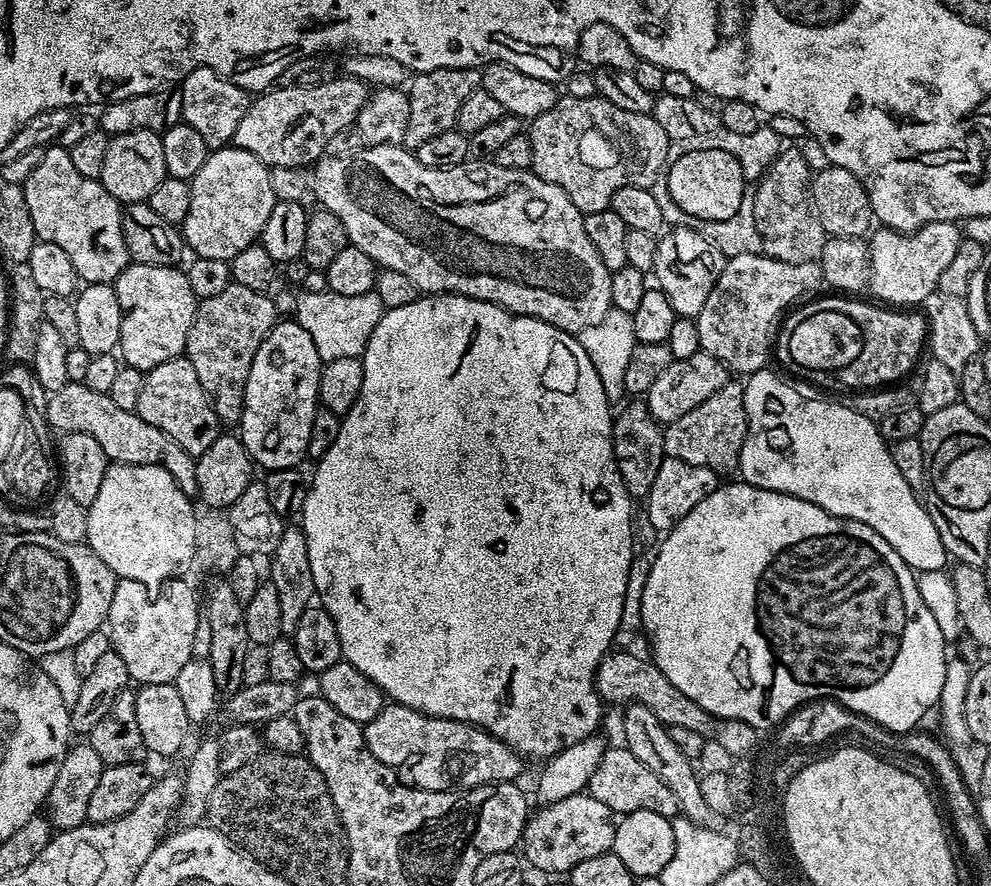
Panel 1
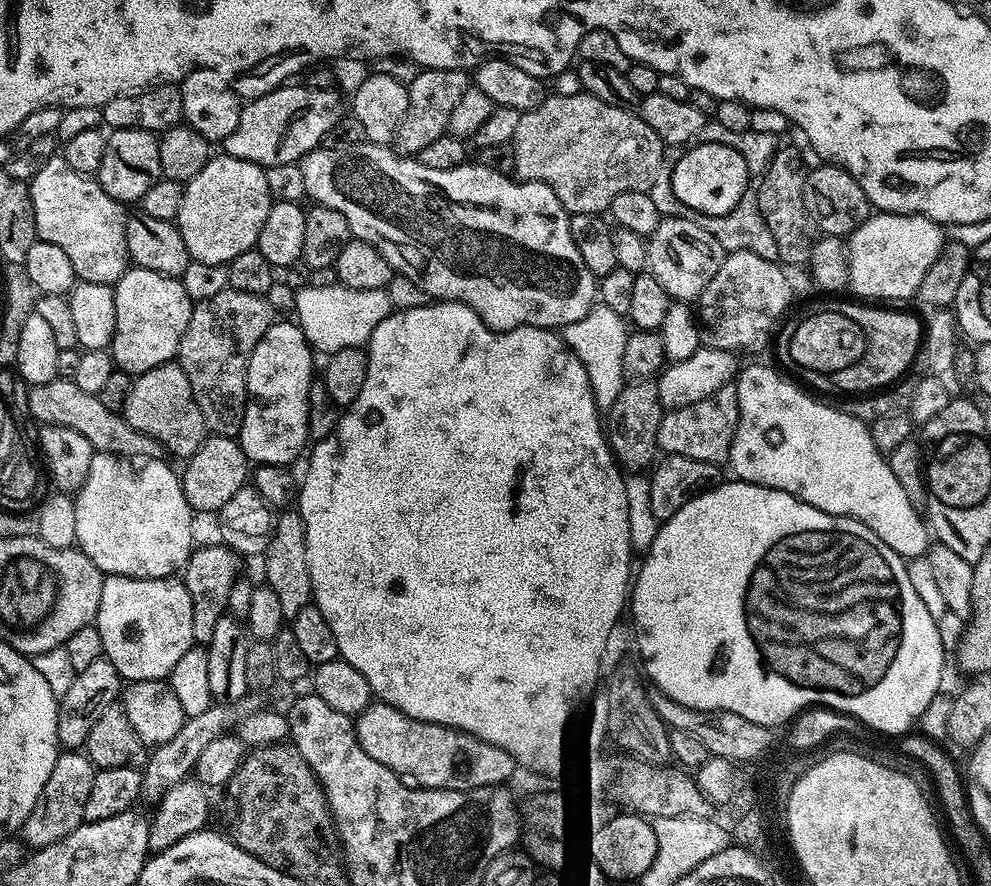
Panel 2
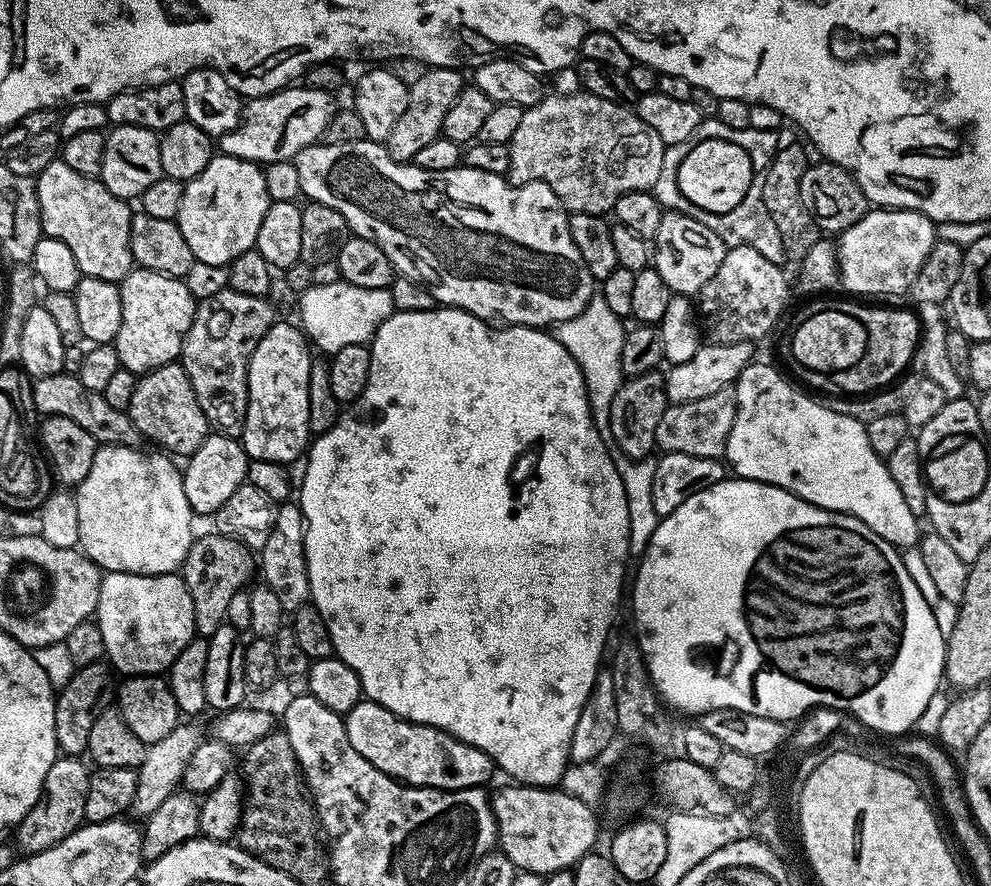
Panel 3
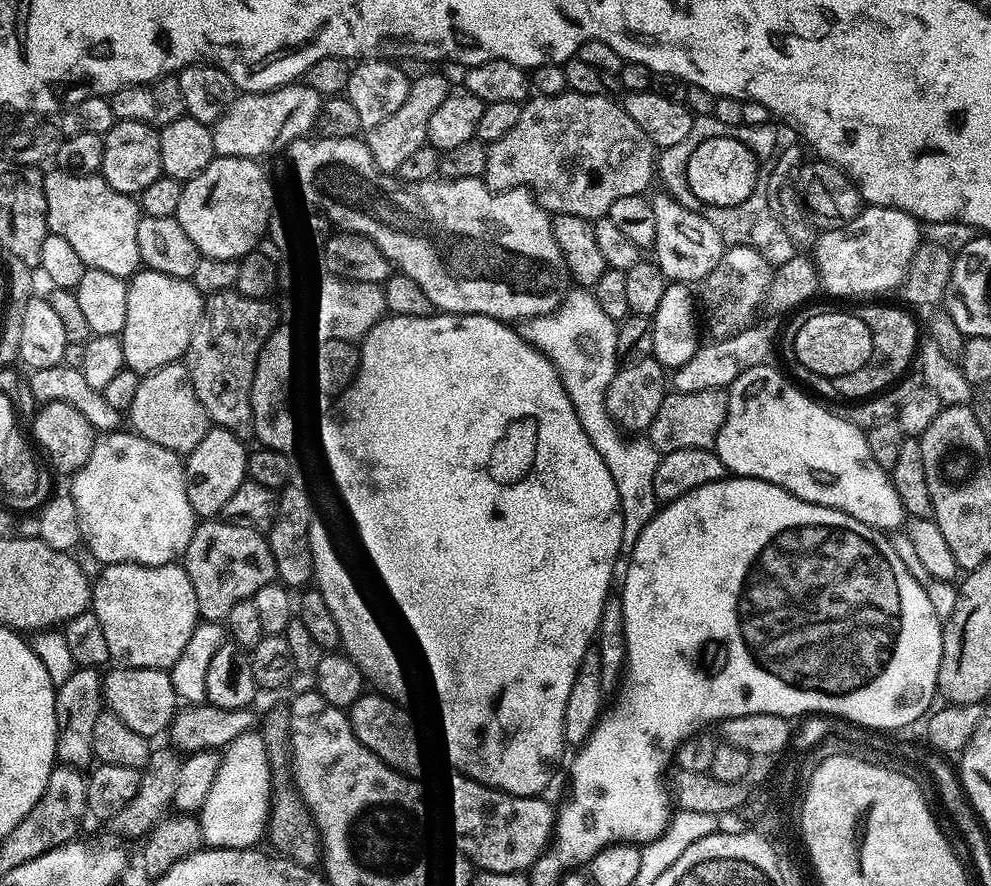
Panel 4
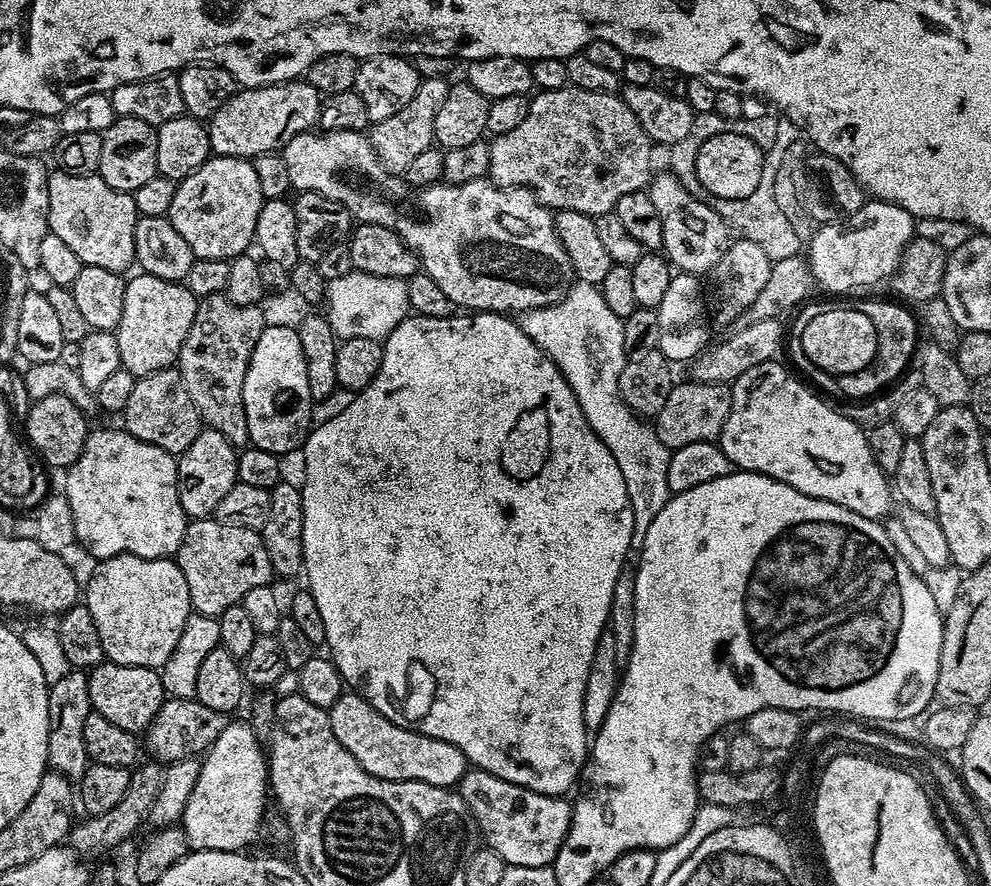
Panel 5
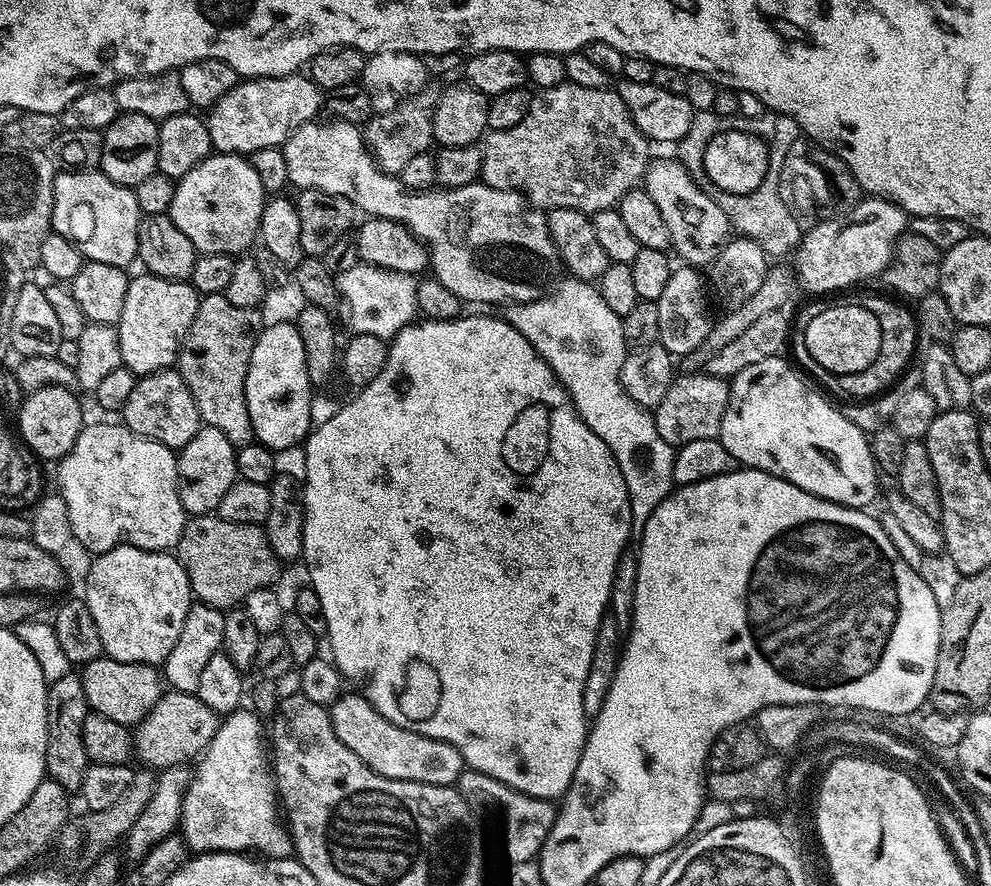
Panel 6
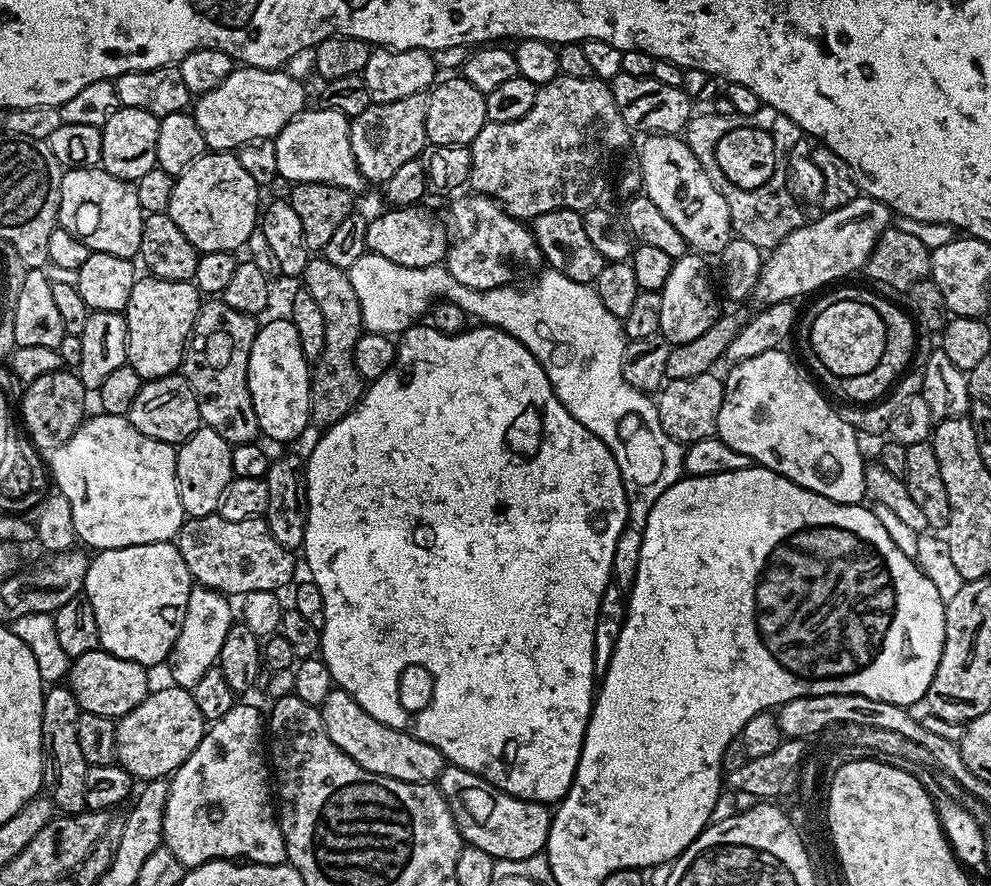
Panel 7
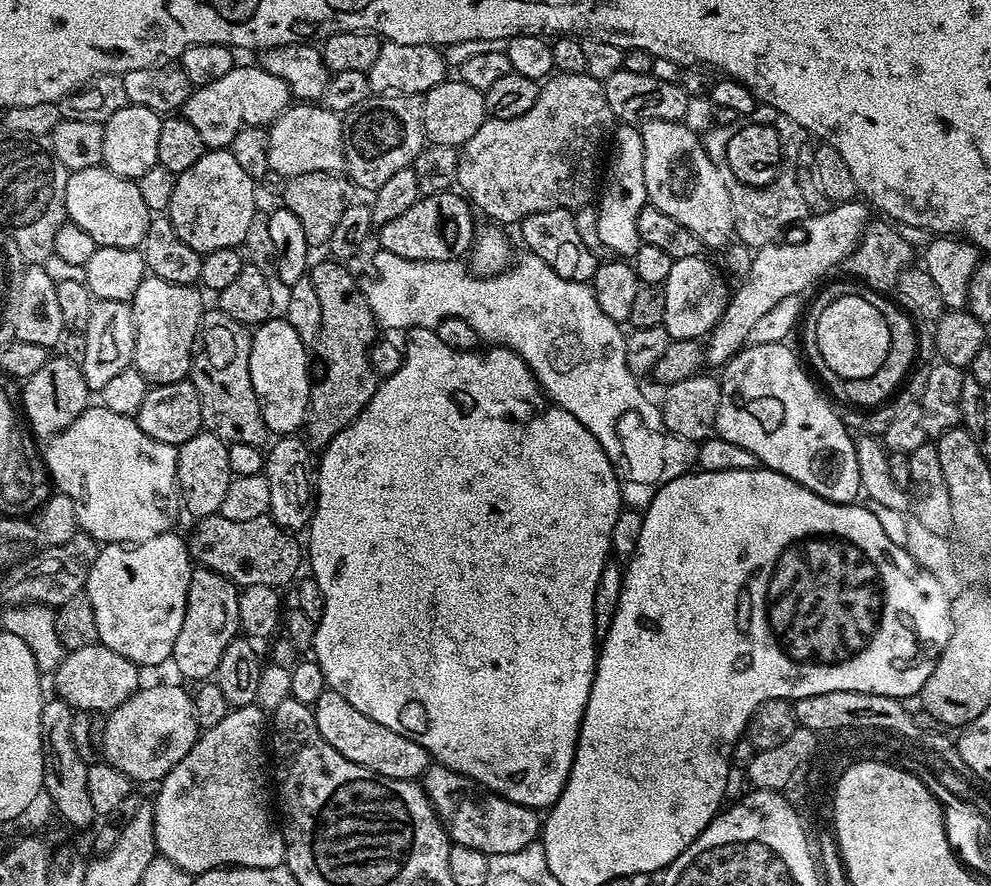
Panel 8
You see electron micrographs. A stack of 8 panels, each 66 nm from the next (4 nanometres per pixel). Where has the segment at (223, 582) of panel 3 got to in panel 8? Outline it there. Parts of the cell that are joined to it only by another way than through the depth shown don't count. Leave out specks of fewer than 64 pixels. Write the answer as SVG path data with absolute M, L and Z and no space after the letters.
M219 514L202 516L193 523L190 535L186 543L193 561L201 568L222 574L237 586L270 586L280 590L283 584L291 585L297 579L300 560L302 564L301 541L299 544L293 533L279 528L271 515L250 518L247 522L230 522L230 518Z

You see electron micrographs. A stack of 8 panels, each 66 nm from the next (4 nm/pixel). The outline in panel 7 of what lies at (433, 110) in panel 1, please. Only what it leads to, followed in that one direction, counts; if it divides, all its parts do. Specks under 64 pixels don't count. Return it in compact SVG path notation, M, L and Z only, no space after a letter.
M427 95L408 96L385 104L369 104L362 114L351 117L349 126L350 149L354 162L369 185L383 186L406 162L417 159L428 144L426 134Z

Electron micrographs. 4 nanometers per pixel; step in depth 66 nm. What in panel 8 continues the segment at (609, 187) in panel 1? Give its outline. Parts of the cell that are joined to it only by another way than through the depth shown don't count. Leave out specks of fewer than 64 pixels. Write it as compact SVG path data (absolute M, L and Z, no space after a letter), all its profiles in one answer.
M556 72L543 81L540 97L526 114L518 114L518 118L505 120L485 119L482 126L459 149L460 161L456 184L459 191L477 209L480 208L489 216L489 221L497 225L519 225L521 220L530 214L538 214L538 210L554 210L555 208L583 208L593 203L598 192L596 175L601 175L600 147L604 144L604 135L613 127L614 117L606 102L604 85L601 81L588 75L566 74Z

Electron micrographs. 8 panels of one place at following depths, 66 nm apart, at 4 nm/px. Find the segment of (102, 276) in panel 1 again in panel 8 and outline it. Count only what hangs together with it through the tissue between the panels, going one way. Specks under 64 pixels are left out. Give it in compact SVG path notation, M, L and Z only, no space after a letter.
M106 167L78 170L71 173L66 182L66 216L78 230L82 230L102 248L114 246L115 248L139 248L146 238L146 230L150 226L153 213L148 211L146 202L142 202L142 194L134 180L127 180L114 174Z

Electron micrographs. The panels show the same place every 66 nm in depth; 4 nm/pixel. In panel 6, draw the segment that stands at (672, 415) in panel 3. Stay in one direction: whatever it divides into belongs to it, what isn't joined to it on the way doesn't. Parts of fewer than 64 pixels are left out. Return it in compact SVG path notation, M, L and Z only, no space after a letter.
M707 370L684 372L672 381L666 398L654 410L658 434L665 442L681 446L698 439L714 439L722 430L722 414L726 414L728 405L729 381L722 377L712 376Z

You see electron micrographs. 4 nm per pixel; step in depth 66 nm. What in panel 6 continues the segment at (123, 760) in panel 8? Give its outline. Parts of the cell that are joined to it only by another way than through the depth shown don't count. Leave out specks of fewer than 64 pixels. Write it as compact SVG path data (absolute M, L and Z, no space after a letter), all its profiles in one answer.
M168 690L134 728L134 756L152 770L178 768L195 761L214 738L218 716L191 692Z

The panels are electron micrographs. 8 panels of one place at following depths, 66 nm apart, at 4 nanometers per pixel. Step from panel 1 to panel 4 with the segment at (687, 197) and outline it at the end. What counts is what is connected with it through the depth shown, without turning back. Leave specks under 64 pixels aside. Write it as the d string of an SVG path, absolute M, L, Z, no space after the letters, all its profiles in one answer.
M712 137L692 151L687 168L688 189L700 201L716 207L734 206L744 202L759 185L760 161L742 144L732 137Z

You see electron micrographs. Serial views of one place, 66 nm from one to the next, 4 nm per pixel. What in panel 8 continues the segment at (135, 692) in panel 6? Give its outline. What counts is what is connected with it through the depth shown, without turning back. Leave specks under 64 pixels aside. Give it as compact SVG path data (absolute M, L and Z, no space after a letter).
M99 642L90 646L82 646L82 650L65 652L64 660L56 667L55 695L77 712L113 712L126 698L135 694L141 687L141 669L130 658L122 658L114 650Z

